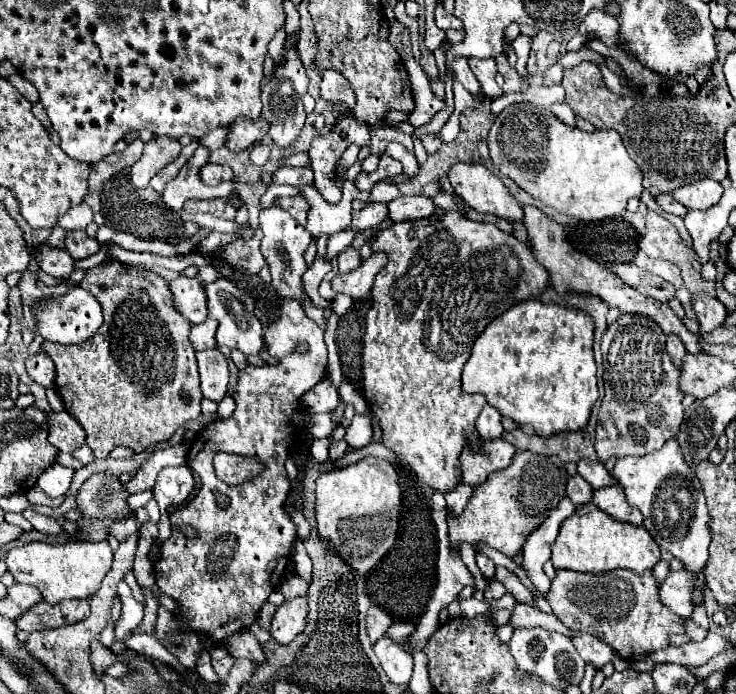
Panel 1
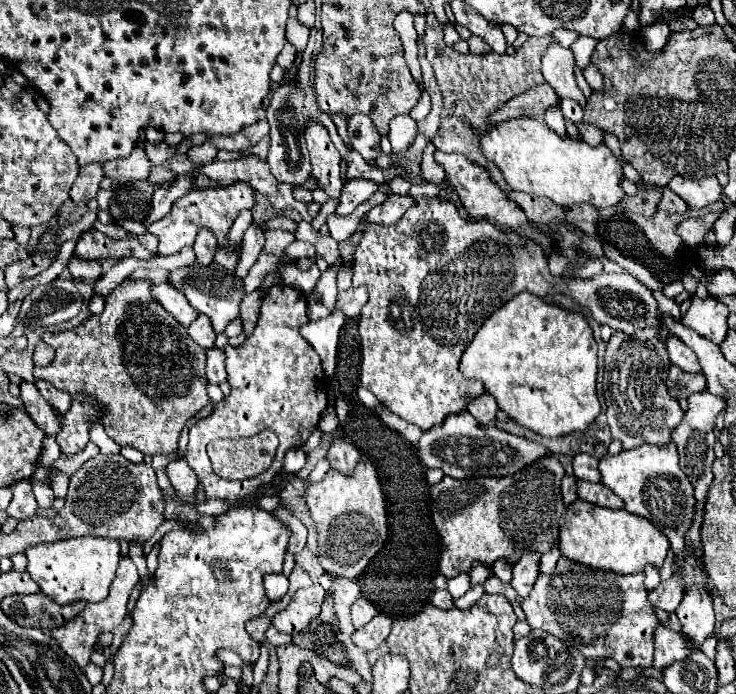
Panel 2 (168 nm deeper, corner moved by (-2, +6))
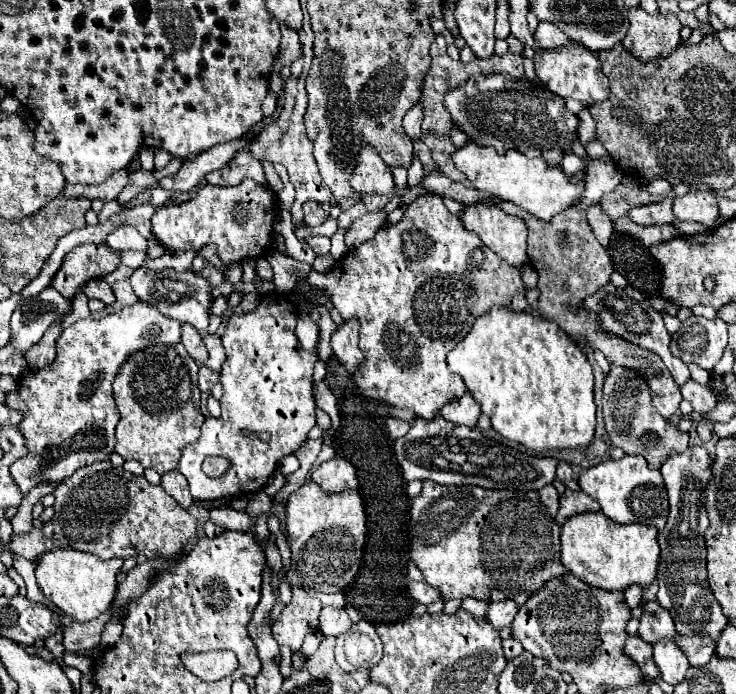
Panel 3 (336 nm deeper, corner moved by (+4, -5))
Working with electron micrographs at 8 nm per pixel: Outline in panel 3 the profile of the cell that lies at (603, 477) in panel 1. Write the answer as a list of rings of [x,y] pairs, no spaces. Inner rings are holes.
[[[560,462],[560,464],[558,464],[556,476],[566,484],[566,488],[570,488],[570,490],[580,490],[578,474],[572,470],[572,466],[570,466],[568,462]]]

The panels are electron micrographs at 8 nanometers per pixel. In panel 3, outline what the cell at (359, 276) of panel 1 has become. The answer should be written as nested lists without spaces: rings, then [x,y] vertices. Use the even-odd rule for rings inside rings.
[[[352,318],[352,320],[342,320],[342,324],[332,334],[334,356],[346,366],[350,374],[356,370],[356,364],[364,360],[362,352],[358,350],[358,330],[360,324],[356,324],[356,318]]]

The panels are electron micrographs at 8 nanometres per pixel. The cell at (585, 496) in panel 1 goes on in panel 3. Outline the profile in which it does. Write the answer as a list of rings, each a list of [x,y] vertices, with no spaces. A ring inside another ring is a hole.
[[[552,484],[544,486],[544,488],[540,490],[540,498],[542,498],[542,502],[546,504],[550,516],[556,516],[556,514],[558,514],[558,508],[560,508],[560,496],[558,496],[556,488],[554,488]]]

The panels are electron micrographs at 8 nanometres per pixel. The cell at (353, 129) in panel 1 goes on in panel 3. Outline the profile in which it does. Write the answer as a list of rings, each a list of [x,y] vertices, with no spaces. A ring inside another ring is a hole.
[[[362,144],[356,152],[356,166],[350,176],[350,184],[356,192],[362,194],[388,194],[392,190],[392,174],[388,172],[388,166],[384,160],[380,160],[380,154],[374,148],[368,148],[368,144]]]

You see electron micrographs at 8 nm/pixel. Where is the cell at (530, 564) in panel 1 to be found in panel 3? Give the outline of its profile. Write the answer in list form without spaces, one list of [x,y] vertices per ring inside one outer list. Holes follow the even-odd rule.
[[[504,598],[504,600],[500,600],[500,602],[492,602],[492,604],[490,604],[486,618],[488,618],[488,622],[490,622],[494,628],[500,630],[500,628],[512,624],[516,612],[518,612],[516,602],[514,602],[512,598]]]

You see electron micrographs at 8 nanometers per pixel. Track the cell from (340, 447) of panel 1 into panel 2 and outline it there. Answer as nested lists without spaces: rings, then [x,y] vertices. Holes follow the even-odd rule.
[[[336,439],[336,441],[332,441],[332,445],[326,453],[326,459],[330,463],[330,469],[334,469],[338,473],[346,473],[346,477],[350,477],[354,473],[356,465],[360,463],[360,453],[348,441]]]

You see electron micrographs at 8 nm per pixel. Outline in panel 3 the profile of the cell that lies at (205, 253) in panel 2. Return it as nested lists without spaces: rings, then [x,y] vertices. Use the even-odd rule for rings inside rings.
[[[211,264],[204,266],[204,270],[202,270],[200,274],[202,277],[206,278],[206,280],[208,280],[213,287],[217,287],[223,282],[223,274]]]

